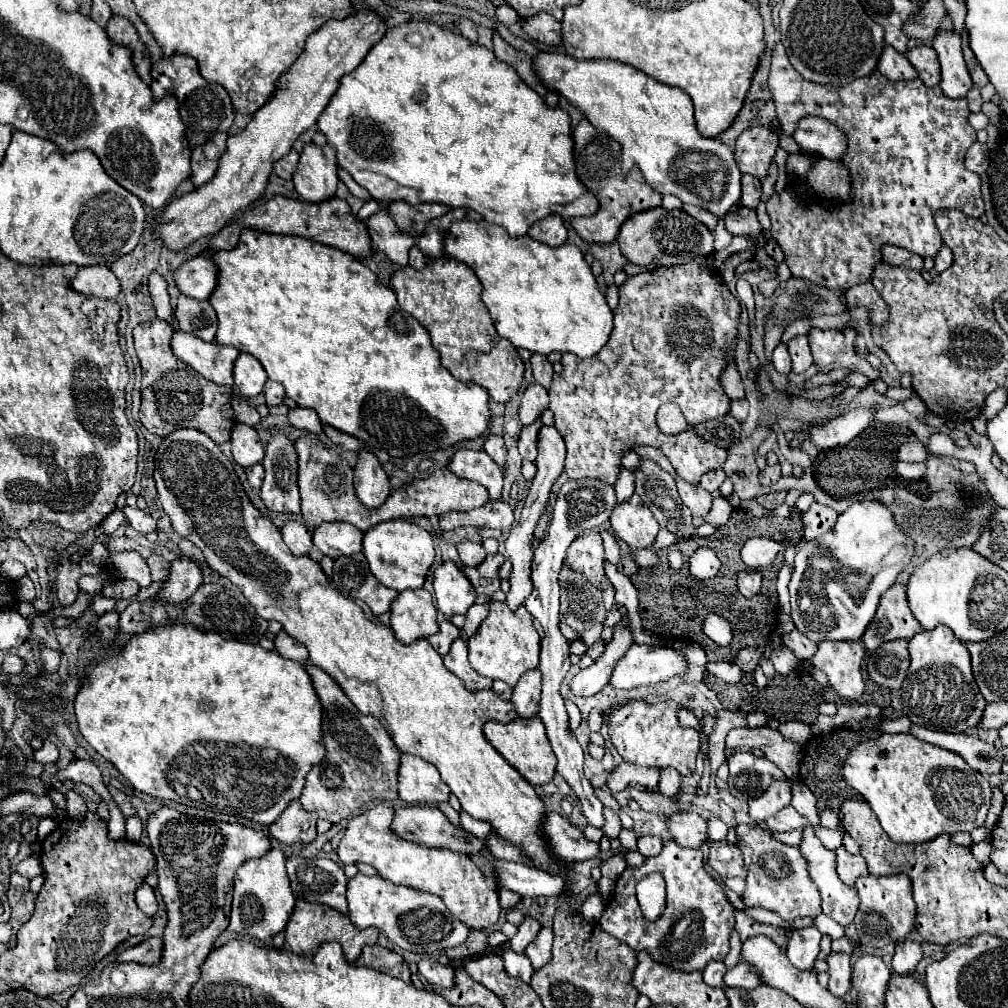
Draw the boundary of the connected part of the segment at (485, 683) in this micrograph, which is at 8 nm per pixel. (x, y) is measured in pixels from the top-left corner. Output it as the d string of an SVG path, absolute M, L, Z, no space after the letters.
M459 639L459 641L453 641L451 645L451 651L443 657L445 661L445 667L449 671L453 671L469 691L479 691L479 689L489 689L491 687L491 681L487 677L481 677L477 675L477 671L469 665L469 657L467 657L467 641Z

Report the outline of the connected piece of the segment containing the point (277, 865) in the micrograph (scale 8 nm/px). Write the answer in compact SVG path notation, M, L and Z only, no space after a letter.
M271 849L261 859L251 859L243 863L235 873L233 887L233 909L227 931L243 933L261 943L269 941L277 933L281 933L293 913L295 897L289 887L289 879L285 873L285 855L281 849Z

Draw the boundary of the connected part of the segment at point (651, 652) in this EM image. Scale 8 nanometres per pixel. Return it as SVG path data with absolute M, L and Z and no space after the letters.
M633 645L613 669L609 685L617 689L633 689L641 685L655 685L675 675L685 675L689 663L683 651L673 647Z

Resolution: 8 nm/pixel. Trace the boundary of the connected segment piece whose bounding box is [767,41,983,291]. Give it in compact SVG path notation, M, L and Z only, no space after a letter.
M775 43L769 71L769 91L775 103L777 119L783 131L789 135L795 123L805 115L817 115L833 125L837 125L847 135L847 151L839 159L849 169L851 193L849 199L837 203L835 211L829 211L825 199L811 195L807 203L797 199L797 189L783 187L767 199L767 215L771 219L771 237L781 245L785 263L789 265L793 277L807 279L825 289L847 291L853 285L871 279L873 267L881 261L881 245L893 243L909 249L911 253L925 257L935 257L943 247L941 235L933 223L933 213L937 209L961 209L971 217L983 215L981 179L963 165L967 149L977 141L977 131L969 125L969 103L967 99L949 99L939 87L925 87L919 79L913 81L889 81L881 73L871 73L845 87L819 85L805 81L789 63L785 47Z

